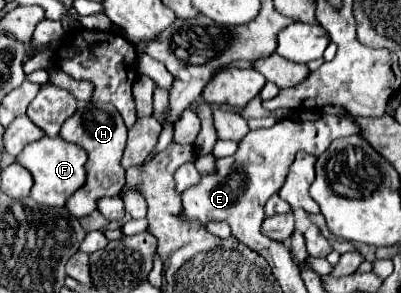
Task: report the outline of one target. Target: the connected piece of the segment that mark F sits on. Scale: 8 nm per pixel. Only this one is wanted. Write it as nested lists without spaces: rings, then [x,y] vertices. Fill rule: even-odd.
[[[43,137],[39,141],[33,141],[31,145],[27,145],[19,155],[17,155],[17,163],[21,163],[25,169],[31,171],[35,185],[31,189],[31,197],[37,203],[43,203],[47,207],[63,207],[67,203],[67,199],[85,185],[85,163],[87,163],[87,151],[79,145],[67,143],[61,137]]]

